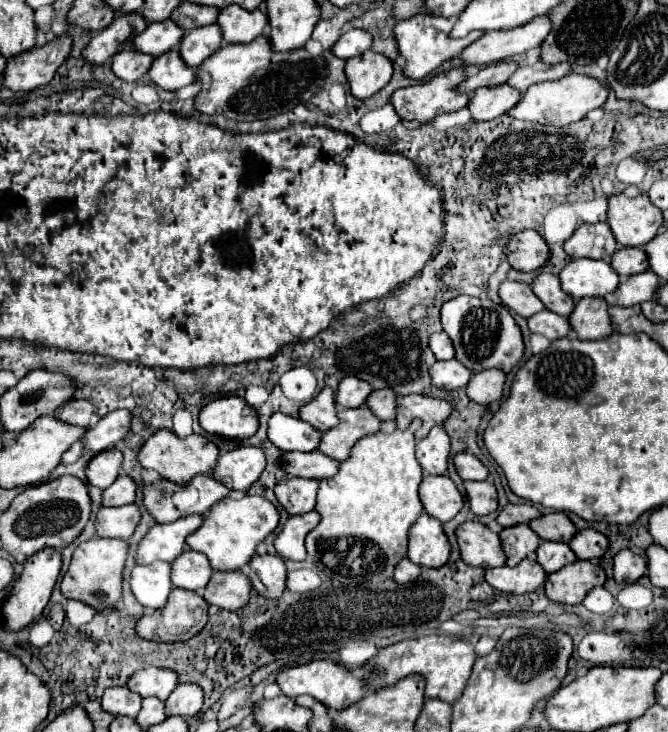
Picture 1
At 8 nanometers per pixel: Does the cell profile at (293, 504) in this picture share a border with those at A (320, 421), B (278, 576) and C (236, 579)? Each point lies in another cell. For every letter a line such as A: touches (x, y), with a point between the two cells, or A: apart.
A: apart
B: apart
C: apart

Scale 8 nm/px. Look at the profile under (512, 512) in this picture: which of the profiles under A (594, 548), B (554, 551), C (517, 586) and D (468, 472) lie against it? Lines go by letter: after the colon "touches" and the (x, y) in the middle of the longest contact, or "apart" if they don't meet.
A: apart
B: apart
C: apart
D: apart

